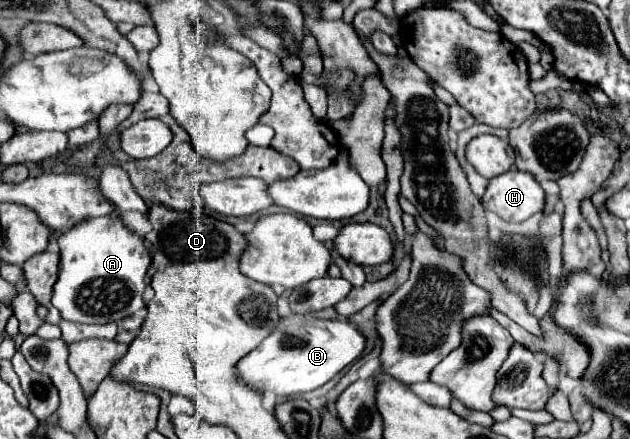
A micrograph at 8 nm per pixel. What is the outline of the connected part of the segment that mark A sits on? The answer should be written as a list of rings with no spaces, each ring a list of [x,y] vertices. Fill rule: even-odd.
[[[118,215],[86,219],[62,233],[58,239],[60,245],[60,275],[54,285],[52,305],[62,313],[64,319],[76,323],[110,323],[114,315],[114,323],[120,323],[124,317],[134,315],[144,307],[144,289],[146,289],[146,273],[152,263],[144,239],[128,229]]]

